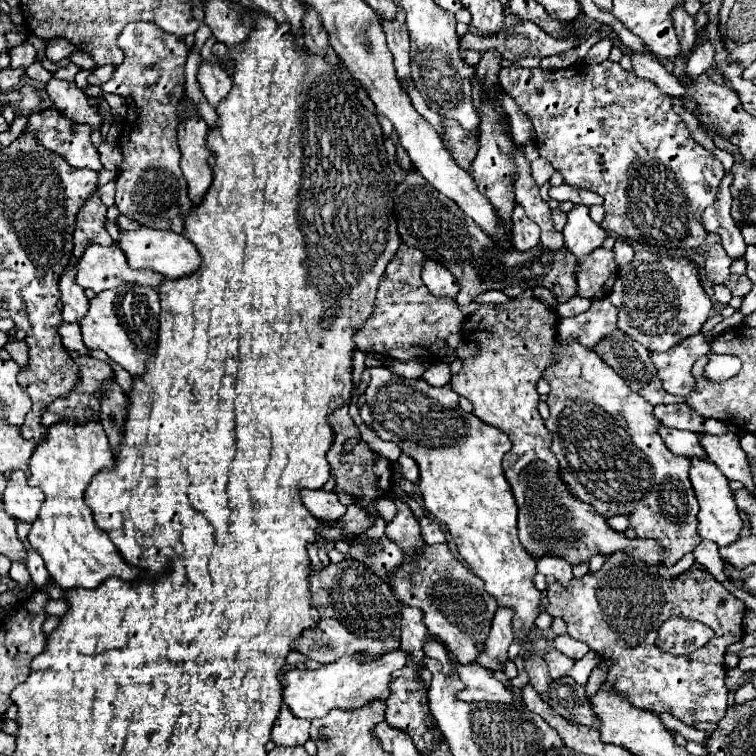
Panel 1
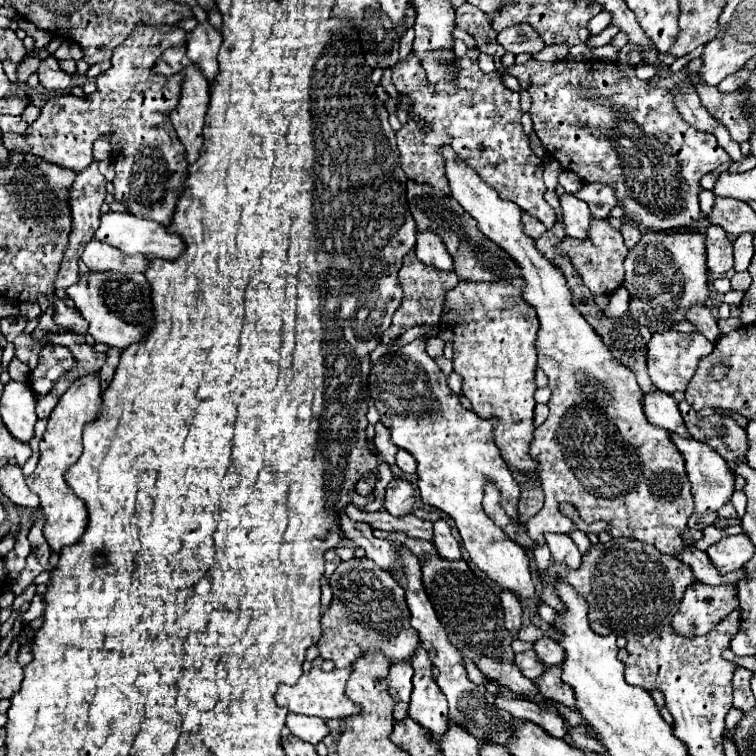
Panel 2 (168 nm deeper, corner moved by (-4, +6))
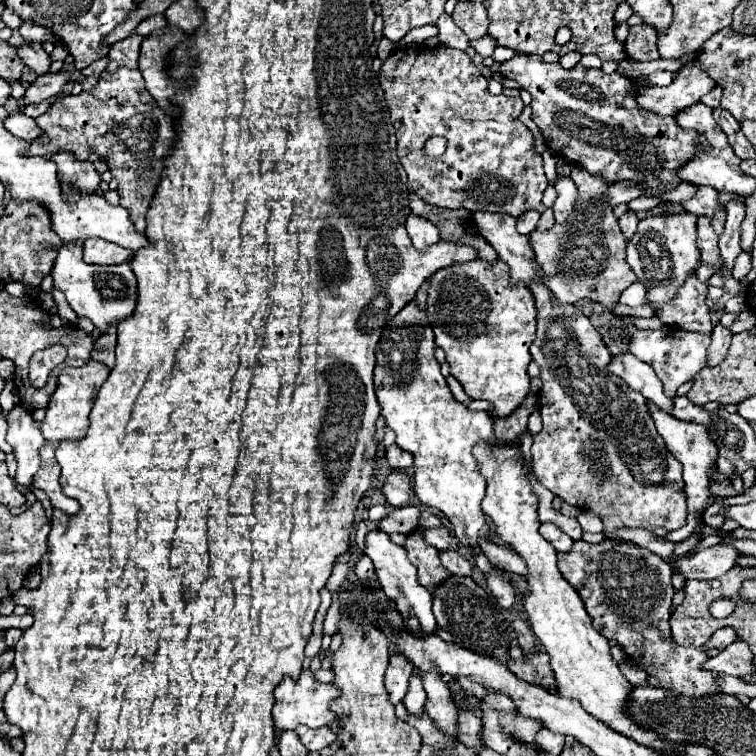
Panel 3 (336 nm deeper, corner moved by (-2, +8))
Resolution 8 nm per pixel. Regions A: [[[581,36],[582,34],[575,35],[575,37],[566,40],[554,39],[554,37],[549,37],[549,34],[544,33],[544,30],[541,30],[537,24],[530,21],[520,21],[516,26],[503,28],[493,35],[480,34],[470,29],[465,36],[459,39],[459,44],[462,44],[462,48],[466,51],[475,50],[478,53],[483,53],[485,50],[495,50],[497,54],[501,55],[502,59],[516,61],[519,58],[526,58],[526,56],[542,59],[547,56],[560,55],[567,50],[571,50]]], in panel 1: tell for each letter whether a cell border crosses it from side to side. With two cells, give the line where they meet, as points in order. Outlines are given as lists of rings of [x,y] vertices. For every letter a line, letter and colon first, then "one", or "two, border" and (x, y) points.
A: one

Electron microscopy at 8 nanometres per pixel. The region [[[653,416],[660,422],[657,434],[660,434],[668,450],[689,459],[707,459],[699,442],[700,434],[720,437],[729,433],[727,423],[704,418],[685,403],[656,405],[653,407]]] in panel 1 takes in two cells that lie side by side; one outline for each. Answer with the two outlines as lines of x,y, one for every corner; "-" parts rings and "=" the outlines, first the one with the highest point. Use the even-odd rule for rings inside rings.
660,404
653,407
653,416
667,428
689,431
695,434
711,434
720,437
728,434
727,423
713,418
704,418
687,404
=
662,423
657,427
657,434
660,434
662,441
665,442
666,447
671,452
689,459
695,457
707,459
704,448
702,448
699,442
698,434
675,428
667,428

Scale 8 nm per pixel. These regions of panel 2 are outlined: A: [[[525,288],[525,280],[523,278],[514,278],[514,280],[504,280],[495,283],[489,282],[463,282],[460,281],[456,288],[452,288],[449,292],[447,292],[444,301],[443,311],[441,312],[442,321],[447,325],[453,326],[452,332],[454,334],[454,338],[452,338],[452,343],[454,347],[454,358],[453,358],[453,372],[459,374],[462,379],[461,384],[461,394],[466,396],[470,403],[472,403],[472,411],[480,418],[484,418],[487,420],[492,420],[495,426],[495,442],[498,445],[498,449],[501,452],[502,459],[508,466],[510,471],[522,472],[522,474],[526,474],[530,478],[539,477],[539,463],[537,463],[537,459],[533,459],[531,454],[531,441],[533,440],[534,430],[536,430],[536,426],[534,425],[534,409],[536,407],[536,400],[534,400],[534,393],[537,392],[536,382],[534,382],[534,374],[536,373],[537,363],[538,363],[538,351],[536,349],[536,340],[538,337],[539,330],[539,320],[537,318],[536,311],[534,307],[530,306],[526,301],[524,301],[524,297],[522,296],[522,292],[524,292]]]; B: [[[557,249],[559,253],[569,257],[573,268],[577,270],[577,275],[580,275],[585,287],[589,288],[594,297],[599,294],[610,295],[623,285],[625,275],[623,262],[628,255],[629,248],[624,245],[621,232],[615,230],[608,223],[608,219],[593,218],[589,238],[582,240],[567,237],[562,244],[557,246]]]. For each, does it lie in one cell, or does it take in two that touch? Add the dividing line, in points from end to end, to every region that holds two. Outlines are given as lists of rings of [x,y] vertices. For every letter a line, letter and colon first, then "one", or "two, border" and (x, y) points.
A: one
B: one

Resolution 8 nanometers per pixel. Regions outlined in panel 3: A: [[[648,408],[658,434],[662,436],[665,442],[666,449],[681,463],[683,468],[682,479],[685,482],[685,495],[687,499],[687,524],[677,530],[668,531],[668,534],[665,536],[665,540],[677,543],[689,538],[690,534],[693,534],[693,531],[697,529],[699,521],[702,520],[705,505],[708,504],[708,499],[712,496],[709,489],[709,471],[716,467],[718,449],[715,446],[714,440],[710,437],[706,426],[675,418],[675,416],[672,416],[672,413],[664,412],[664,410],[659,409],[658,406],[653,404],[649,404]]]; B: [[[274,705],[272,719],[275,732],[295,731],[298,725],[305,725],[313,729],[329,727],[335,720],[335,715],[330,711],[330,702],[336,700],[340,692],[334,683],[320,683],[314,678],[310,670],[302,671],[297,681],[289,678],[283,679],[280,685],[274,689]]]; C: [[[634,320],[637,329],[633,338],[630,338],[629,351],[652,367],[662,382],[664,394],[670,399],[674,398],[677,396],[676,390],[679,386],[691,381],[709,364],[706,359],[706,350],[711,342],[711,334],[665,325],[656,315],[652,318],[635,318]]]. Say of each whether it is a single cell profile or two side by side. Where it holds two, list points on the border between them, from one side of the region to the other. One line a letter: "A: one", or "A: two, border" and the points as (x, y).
A: one
B: one
C: two, border (665, 325), (656, 329), (637, 329)

